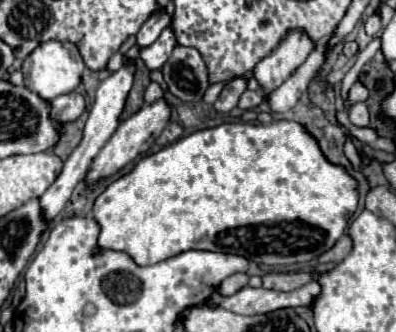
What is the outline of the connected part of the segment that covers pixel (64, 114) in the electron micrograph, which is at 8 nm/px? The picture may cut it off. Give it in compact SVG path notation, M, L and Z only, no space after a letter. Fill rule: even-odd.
M79 92L63 94L63 96L57 96L55 100L51 100L49 108L51 108L51 118L63 126L63 124L75 122L83 114L85 98Z

